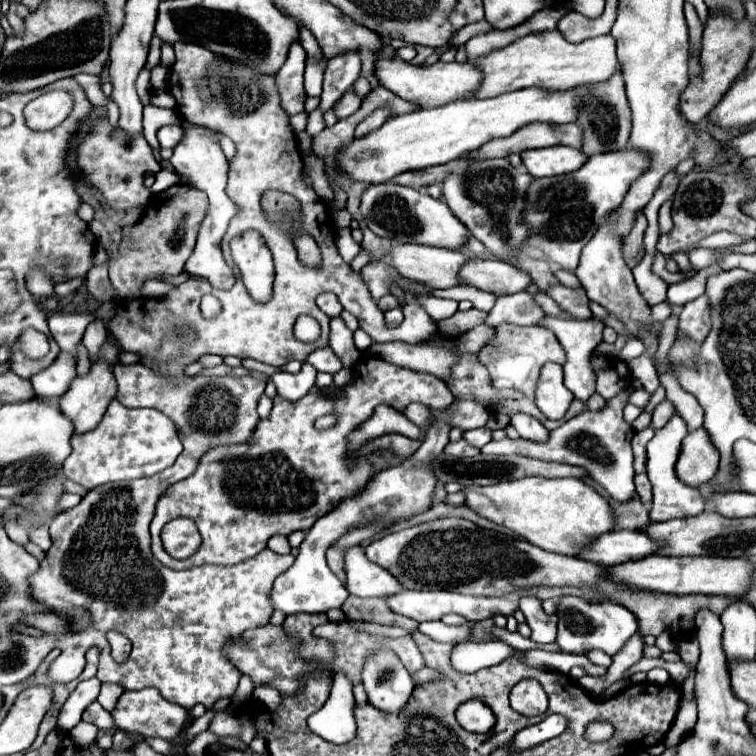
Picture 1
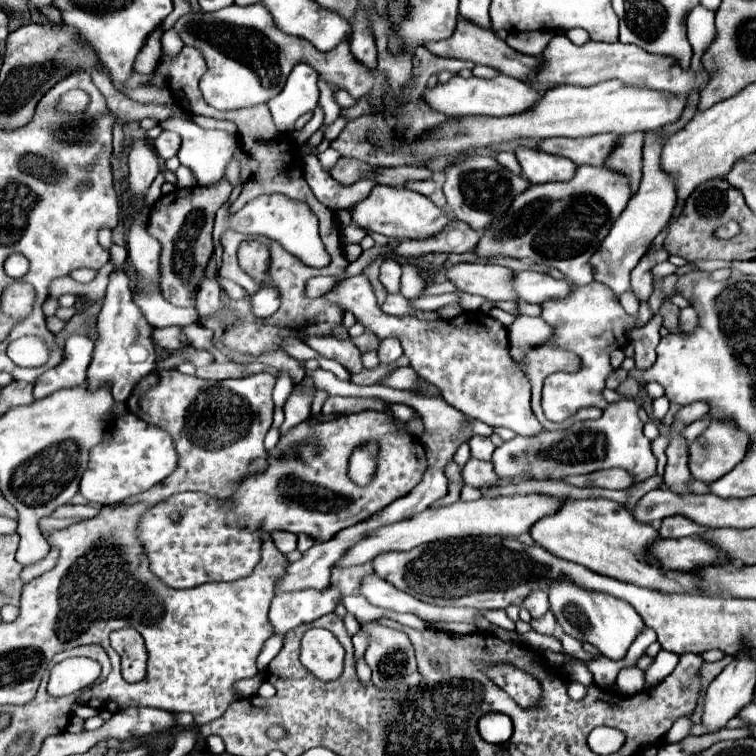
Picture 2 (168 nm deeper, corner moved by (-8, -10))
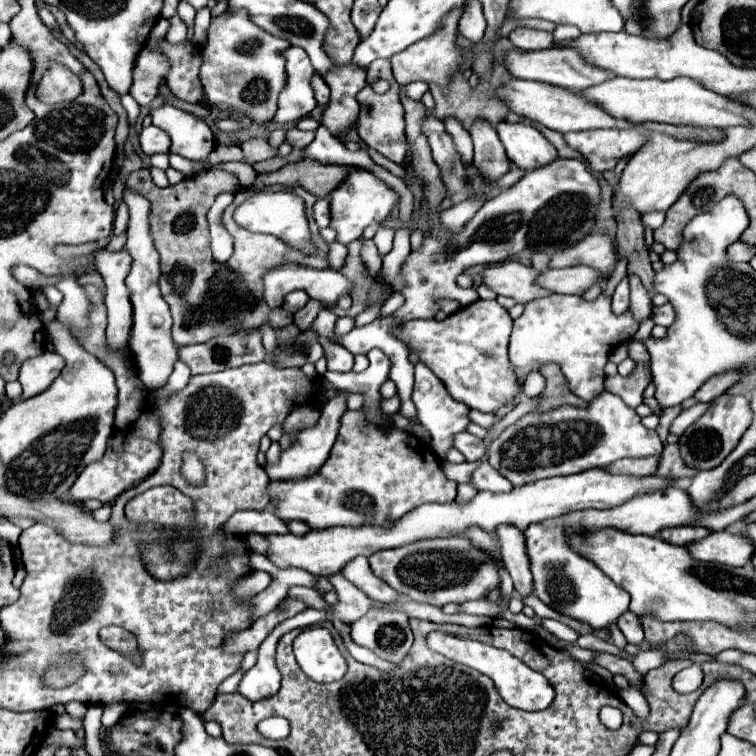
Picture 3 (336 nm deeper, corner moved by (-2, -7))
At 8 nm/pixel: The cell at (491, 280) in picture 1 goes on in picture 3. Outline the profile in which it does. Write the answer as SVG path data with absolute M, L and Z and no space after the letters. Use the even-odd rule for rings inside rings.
M590 267L548 269L536 279L536 285L558 295L582 295L592 283L600 281L600 273Z

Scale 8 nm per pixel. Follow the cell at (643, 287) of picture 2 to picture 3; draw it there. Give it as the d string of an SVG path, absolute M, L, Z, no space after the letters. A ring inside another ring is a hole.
M628 275L630 281L630 311L636 315L636 321L642 321L652 311L652 299L648 297L646 289L642 287L640 279L636 275Z

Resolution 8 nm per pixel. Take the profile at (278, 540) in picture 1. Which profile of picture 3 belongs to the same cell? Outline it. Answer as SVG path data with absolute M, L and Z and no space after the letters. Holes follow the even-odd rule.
M240 511L230 517L230 521L223 527L224 532L236 534L257 533L260 535L284 535L288 533L288 525L280 521L276 515L270 511Z

